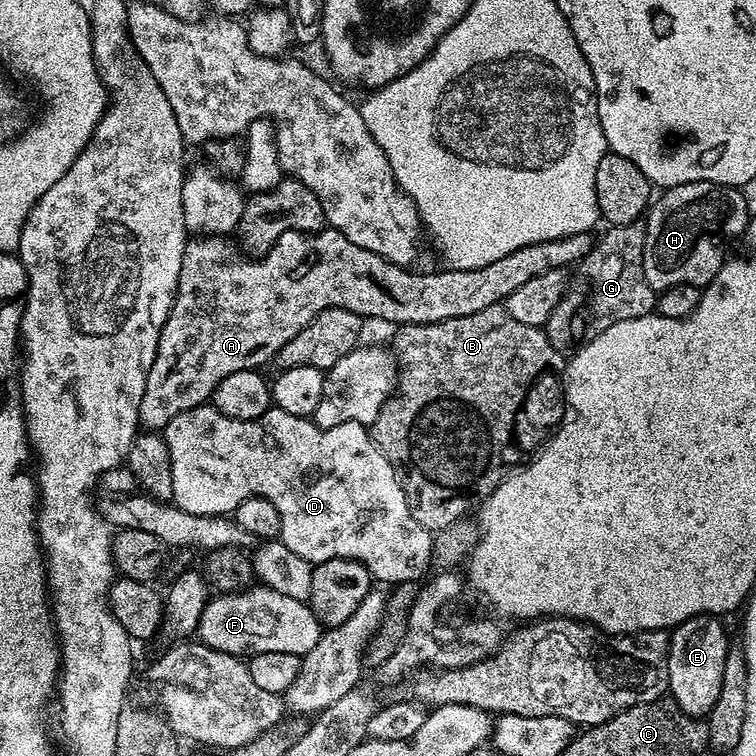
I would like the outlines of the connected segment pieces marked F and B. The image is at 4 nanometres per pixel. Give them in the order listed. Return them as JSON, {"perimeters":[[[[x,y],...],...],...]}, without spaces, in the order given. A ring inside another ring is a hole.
{"perimeters":[[[[249,586],[238,592],[221,591],[216,595],[213,595],[204,607],[198,629],[199,643],[206,647],[238,657],[243,657],[244,652],[248,652],[247,654],[282,652],[303,658],[307,652],[314,650],[314,646],[318,646],[322,635],[322,625],[305,601],[288,598],[286,594],[280,594],[278,590],[263,586]]],[[[499,304],[486,306],[486,310],[477,310],[474,314],[462,314],[458,318],[446,318],[433,324],[405,324],[395,329],[396,337],[390,343],[391,351],[396,357],[398,375],[396,377],[396,390],[389,396],[388,401],[382,406],[378,418],[370,426],[370,431],[376,445],[386,454],[386,458],[396,467],[400,477],[400,484],[408,499],[410,510],[422,526],[426,526],[429,532],[435,534],[443,532],[452,524],[459,524],[465,519],[468,511],[475,509],[483,502],[493,490],[500,484],[506,475],[504,469],[504,451],[508,444],[513,443],[512,427],[516,421],[518,410],[526,398],[526,394],[532,388],[532,384],[543,372],[556,370],[561,367],[562,354],[552,345],[547,331],[544,328],[526,326],[526,322],[518,322],[510,318],[510,314]]]]}

